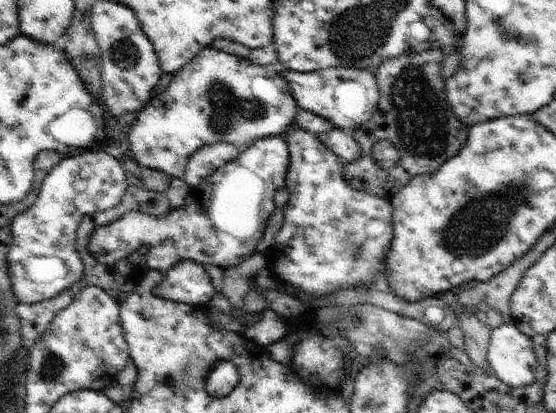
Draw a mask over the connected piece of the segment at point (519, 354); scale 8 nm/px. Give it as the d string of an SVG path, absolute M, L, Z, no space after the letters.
M513 321L491 330L486 358L503 383L511 387L533 383L537 367L534 345Z

